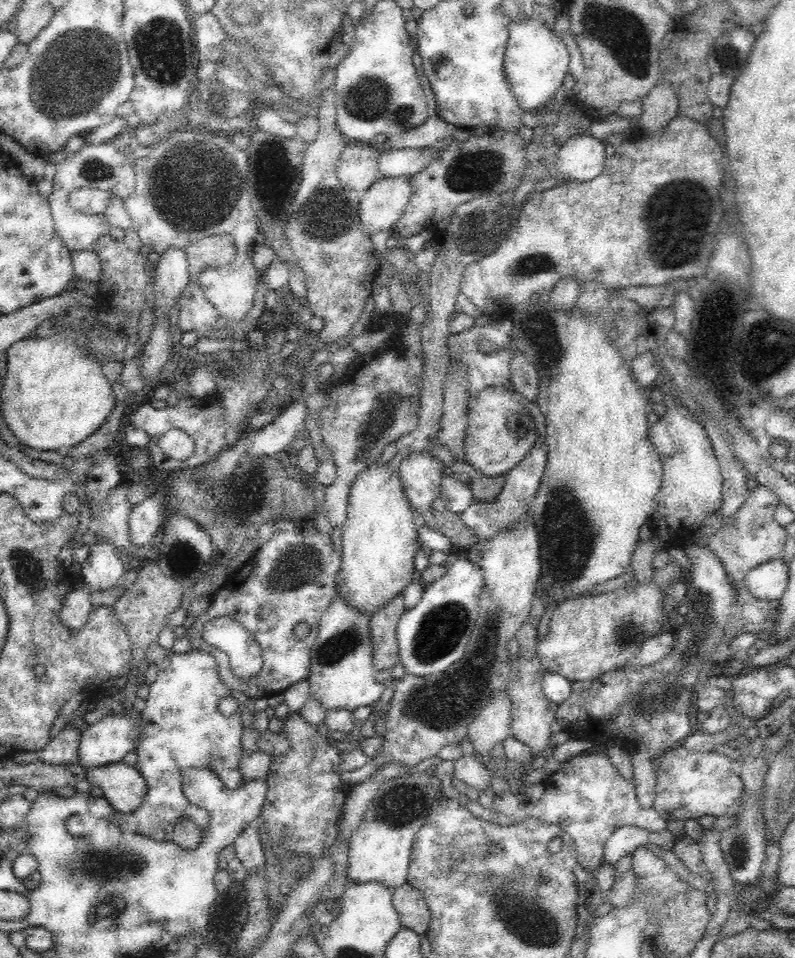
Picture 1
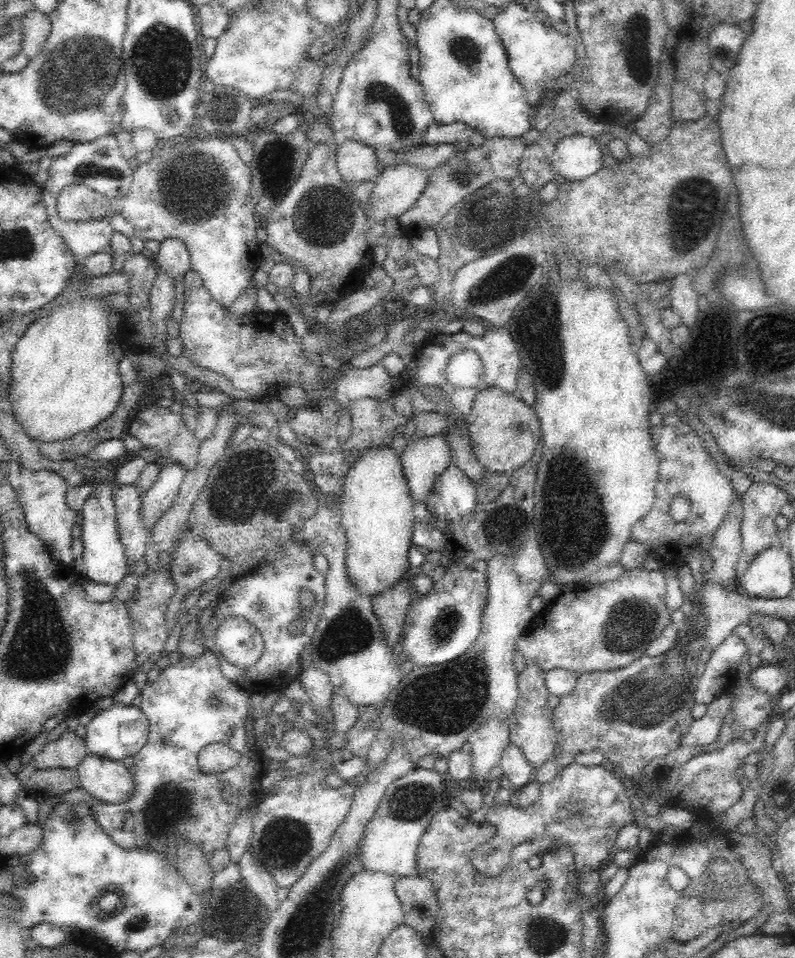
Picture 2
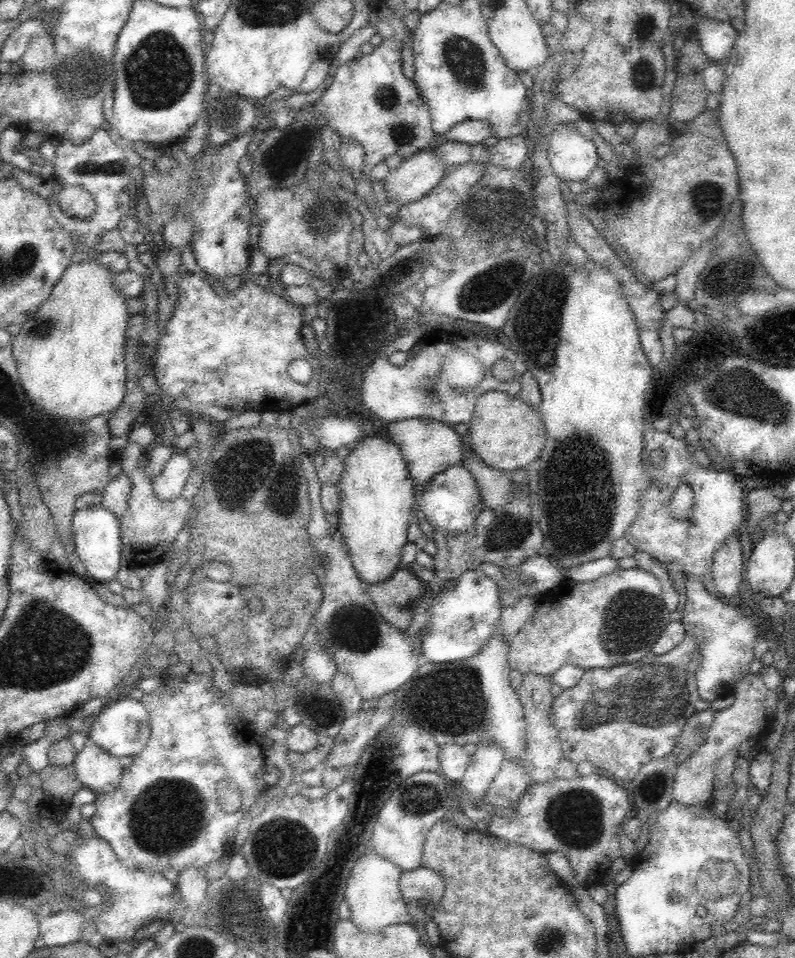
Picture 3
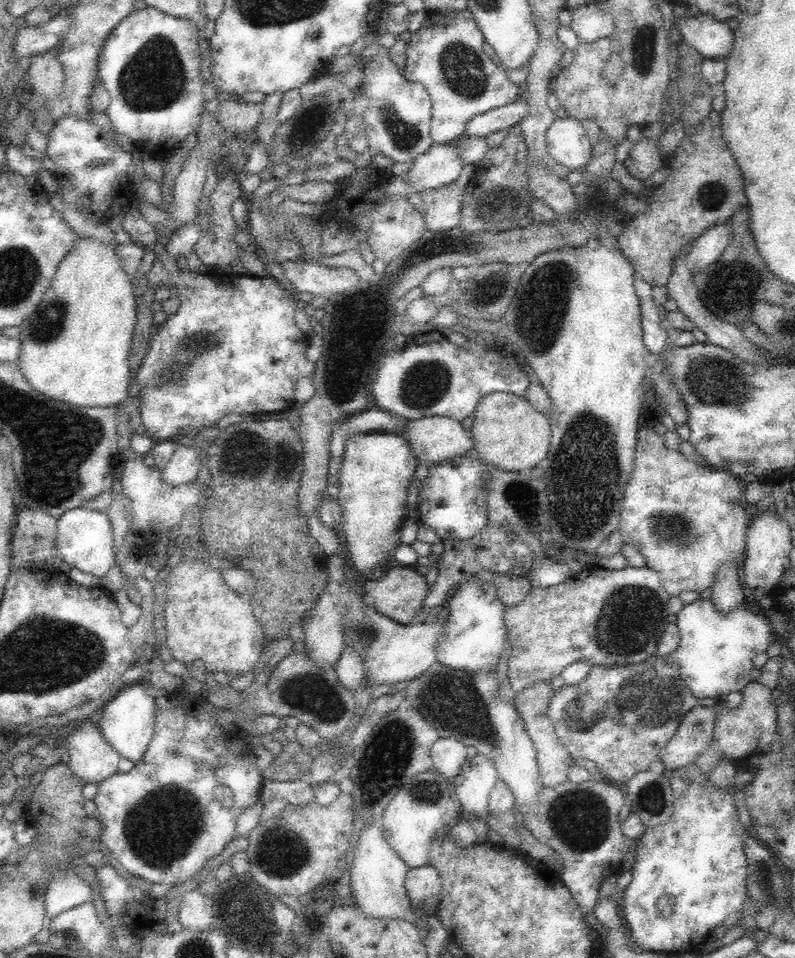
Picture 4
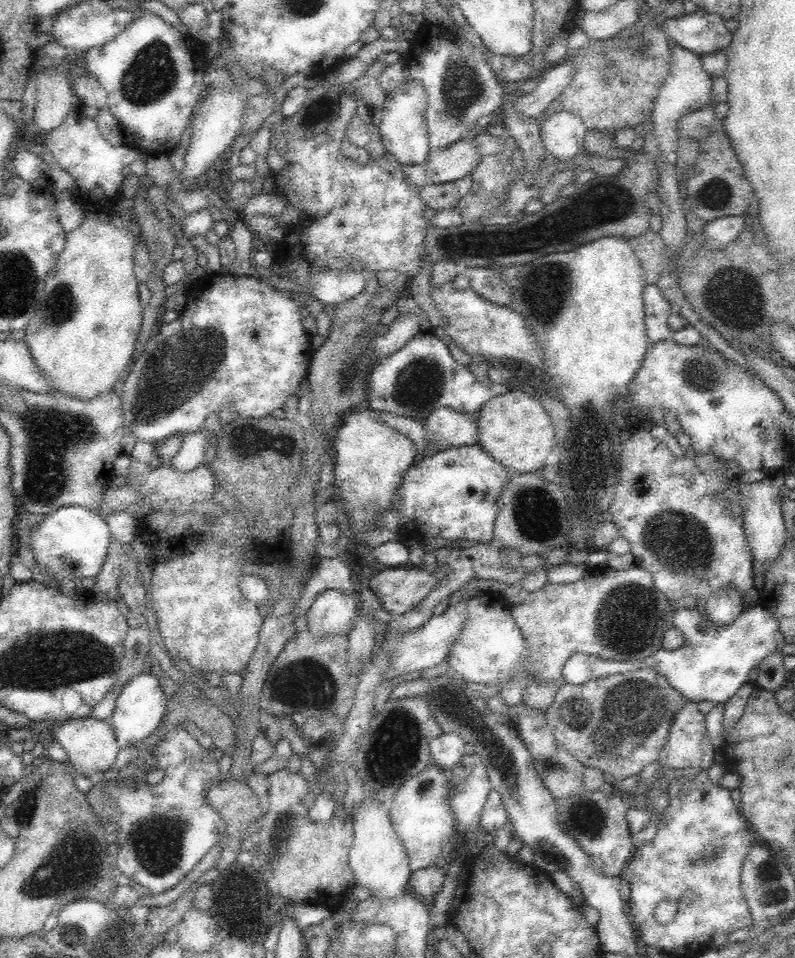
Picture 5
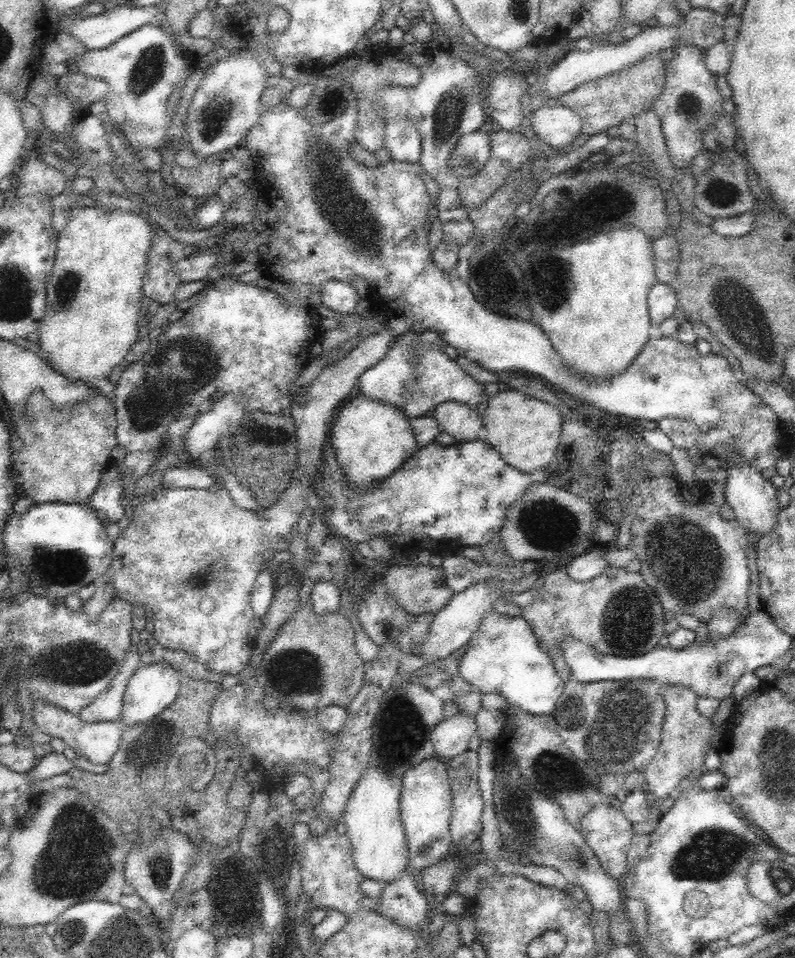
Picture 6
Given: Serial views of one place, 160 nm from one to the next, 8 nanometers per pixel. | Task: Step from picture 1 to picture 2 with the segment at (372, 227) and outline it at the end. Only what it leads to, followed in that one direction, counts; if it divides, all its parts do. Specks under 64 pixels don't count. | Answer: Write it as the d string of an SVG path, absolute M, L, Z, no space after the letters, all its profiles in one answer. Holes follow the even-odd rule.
M412 164L386 166L374 180L366 214L372 223L398 218L419 200L424 191L429 170Z

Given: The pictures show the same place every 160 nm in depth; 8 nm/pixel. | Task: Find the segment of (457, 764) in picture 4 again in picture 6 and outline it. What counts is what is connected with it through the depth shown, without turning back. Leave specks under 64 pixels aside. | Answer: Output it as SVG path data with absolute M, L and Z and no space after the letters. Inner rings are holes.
M455 714L438 724L430 736L437 757L447 760L469 750L469 742L477 733L474 715Z

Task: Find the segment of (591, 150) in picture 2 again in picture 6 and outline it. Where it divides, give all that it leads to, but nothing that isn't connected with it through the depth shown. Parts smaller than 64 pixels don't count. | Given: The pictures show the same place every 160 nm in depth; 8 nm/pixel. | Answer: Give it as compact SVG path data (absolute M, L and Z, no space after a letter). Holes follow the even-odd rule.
M542 104L531 117L531 127L537 137L552 149L568 146L581 133L582 119L572 109Z

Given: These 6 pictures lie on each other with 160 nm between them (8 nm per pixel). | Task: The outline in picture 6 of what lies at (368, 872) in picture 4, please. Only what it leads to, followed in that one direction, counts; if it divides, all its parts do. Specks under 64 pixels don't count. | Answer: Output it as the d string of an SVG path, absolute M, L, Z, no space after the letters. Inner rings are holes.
M374 768L362 778L346 804L342 821L347 827L354 864L364 878L386 884L409 867L409 848L400 821L400 796L400 782L394 782L388 773Z

